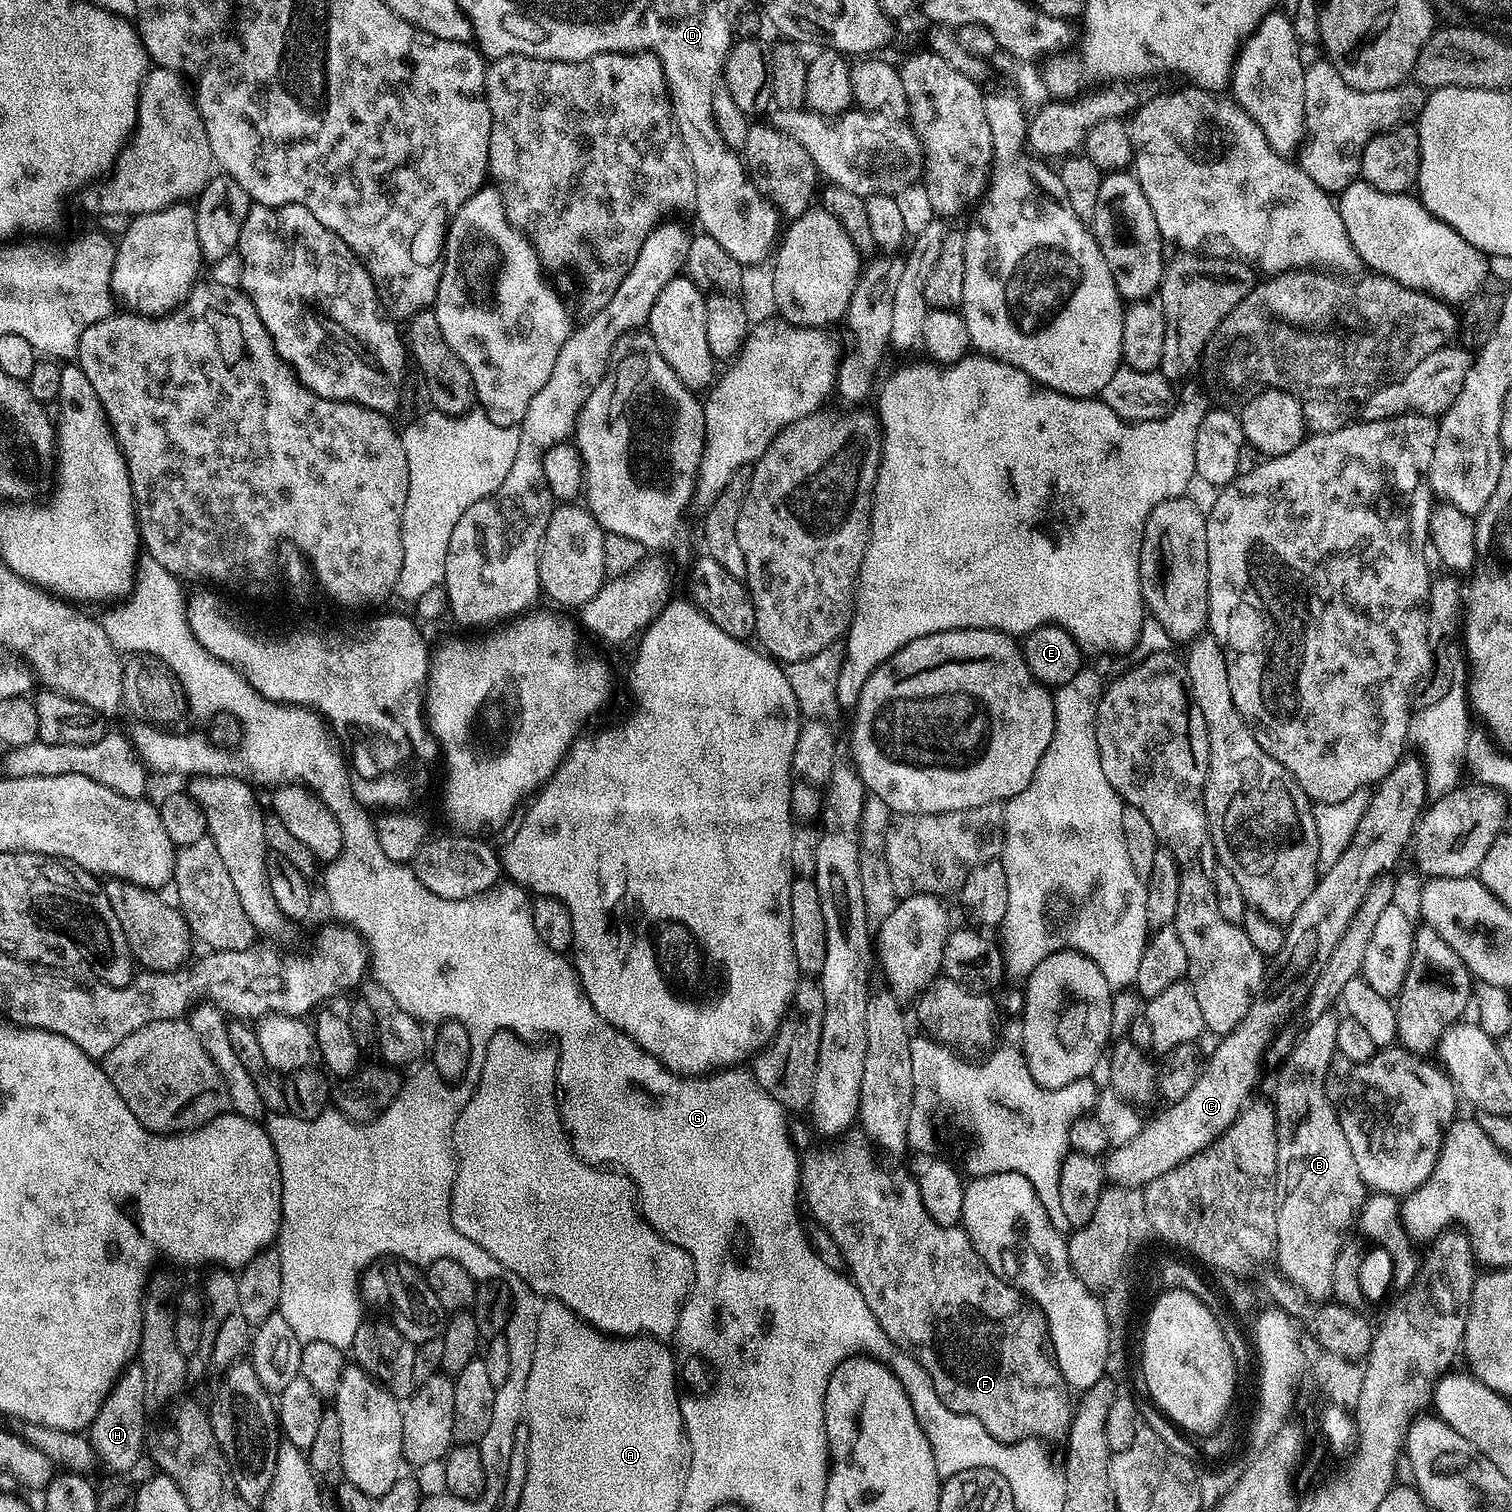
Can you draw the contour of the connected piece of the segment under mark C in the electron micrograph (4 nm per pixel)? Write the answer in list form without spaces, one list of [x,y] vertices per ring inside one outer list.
[[[1284,944],[1276,956],[1271,957],[1266,968],[1270,979],[1256,993],[1250,1010],[1246,1010],[1242,1022],[1238,1022],[1238,1026],[1234,1026],[1234,1030],[1223,1037],[1218,1050],[1215,1050],[1212,1056],[1207,1057],[1198,1082],[1194,1082],[1194,1090],[1190,1090],[1190,1094],[1186,1094],[1186,1098],[1171,1101],[1167,1105],[1168,1109],[1158,1113],[1149,1124],[1147,1121],[1141,1127],[1140,1132],[1134,1135],[1134,1138],[1115,1145],[1105,1155],[1107,1158],[1105,1162],[1103,1159],[1100,1168],[1103,1179],[1109,1185],[1125,1188],[1129,1192],[1135,1191],[1135,1188],[1136,1190],[1143,1189],[1154,1178],[1161,1177],[1162,1174],[1174,1169],[1178,1161],[1184,1159],[1184,1156],[1195,1154],[1196,1149],[1214,1142],[1235,1122],[1236,1117],[1240,1115],[1249,1099],[1248,1084],[1251,1083],[1252,1073],[1261,1067],[1260,1058],[1262,1056],[1264,1058],[1269,1051],[1270,1045],[1273,1043],[1271,1040],[1275,1038],[1276,1031],[1287,1022],[1292,1008],[1300,1010],[1305,1007],[1305,1001],[1311,994],[1311,988],[1315,982],[1315,978],[1304,980],[1304,976],[1308,976],[1308,968],[1316,968],[1316,960],[1321,960],[1320,956],[1323,956],[1324,959],[1330,958],[1330,954],[1328,948],[1320,948],[1320,944]]]

